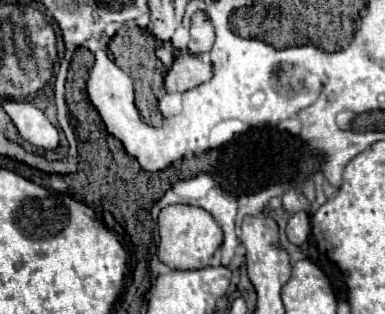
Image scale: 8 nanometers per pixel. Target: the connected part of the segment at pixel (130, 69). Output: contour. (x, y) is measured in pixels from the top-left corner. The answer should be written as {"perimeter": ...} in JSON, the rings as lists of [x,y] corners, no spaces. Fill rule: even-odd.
{"perimeter":[[[121,26],[109,42],[109,52],[113,54],[115,64],[119,64],[119,68],[123,68],[135,80],[135,104],[141,112],[141,118],[151,126],[163,124],[163,116],[157,108],[157,98],[151,94],[151,80],[157,62],[153,56],[153,36],[139,26]]]}

